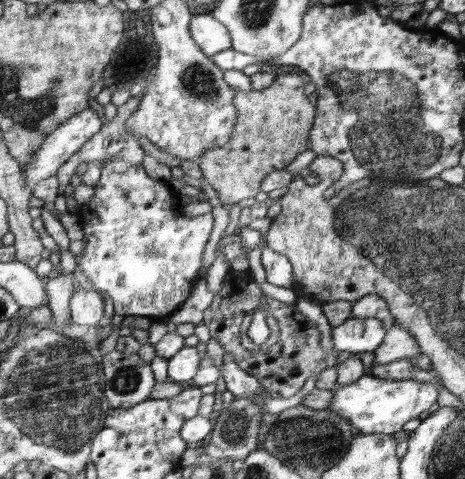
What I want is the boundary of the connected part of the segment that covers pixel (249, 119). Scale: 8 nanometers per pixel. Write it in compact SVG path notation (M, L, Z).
M297 72L278 74L275 81L261 91L236 91L234 104L238 107L238 121L232 139L221 147L206 149L197 160L204 178L217 192L217 197L225 205L241 204L259 193L261 181L276 169L285 169L299 153L310 147L309 131L316 119L316 106L305 95L305 83Z

